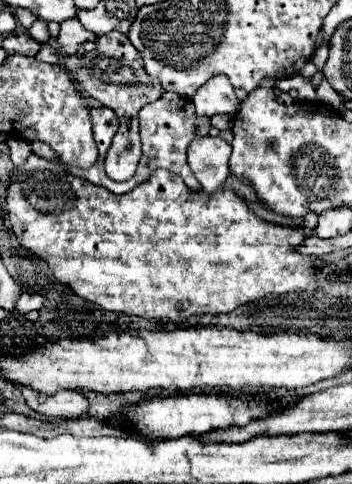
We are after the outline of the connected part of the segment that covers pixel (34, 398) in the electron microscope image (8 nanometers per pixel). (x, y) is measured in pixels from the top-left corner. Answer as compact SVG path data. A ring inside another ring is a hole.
M24 387L22 395L34 411L42 415L52 415L58 419L80 419L88 413L88 407L90 407L82 391L62 389L62 391L56 391L54 395L46 395L30 387Z

